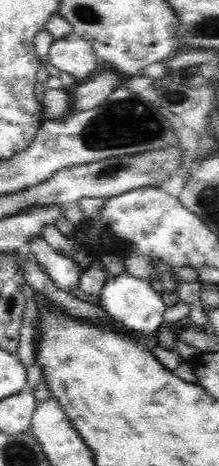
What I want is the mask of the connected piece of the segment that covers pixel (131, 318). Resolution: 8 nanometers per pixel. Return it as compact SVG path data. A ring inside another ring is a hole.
M128 273L120 276L108 275L106 282L99 293L100 306L106 310L111 317L122 323L127 328L139 332L148 342L156 344L154 332L164 322L164 310L166 303L163 301L162 294L154 290L150 282L130 276Z

